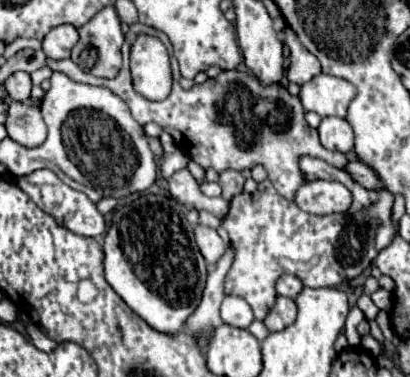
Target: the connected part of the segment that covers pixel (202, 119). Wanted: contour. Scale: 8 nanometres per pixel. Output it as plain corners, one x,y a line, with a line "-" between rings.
133,23
129,31
125,33
123,67
115,79
93,77
91,73
81,71
71,59
63,59
63,61
49,59
47,63
53,71
61,71
73,81
101,85
101,87
111,89
115,95
119,95
127,103
133,119
139,125
147,125
149,121
161,125
163,131
167,131
175,139
175,145
183,149
203,169
213,167
217,173
221,173
225,169
243,171
243,169
253,169
255,165
263,165
275,189
289,201
295,199
295,193
299,185
303,183
301,173
299,173
299,159
303,155
323,159
337,169
345,169
345,163
349,163
347,155
339,151
327,151
319,143
317,129
311,129
309,123
305,121
305,111
301,107
299,97
289,95
289,91
281,87
279,83
261,87
259,81
251,73
243,73
235,69
221,71
215,79
207,79
203,85
193,85
189,91
185,91
175,79
173,91
169,93
165,101
159,101
159,103
153,103
153,101
143,99
141,95
135,95
133,83
129,79
129,69
127,69
127,53
139,33
159,37
169,49
169,53
173,51
163,31
157,31
155,27
149,27
143,23

